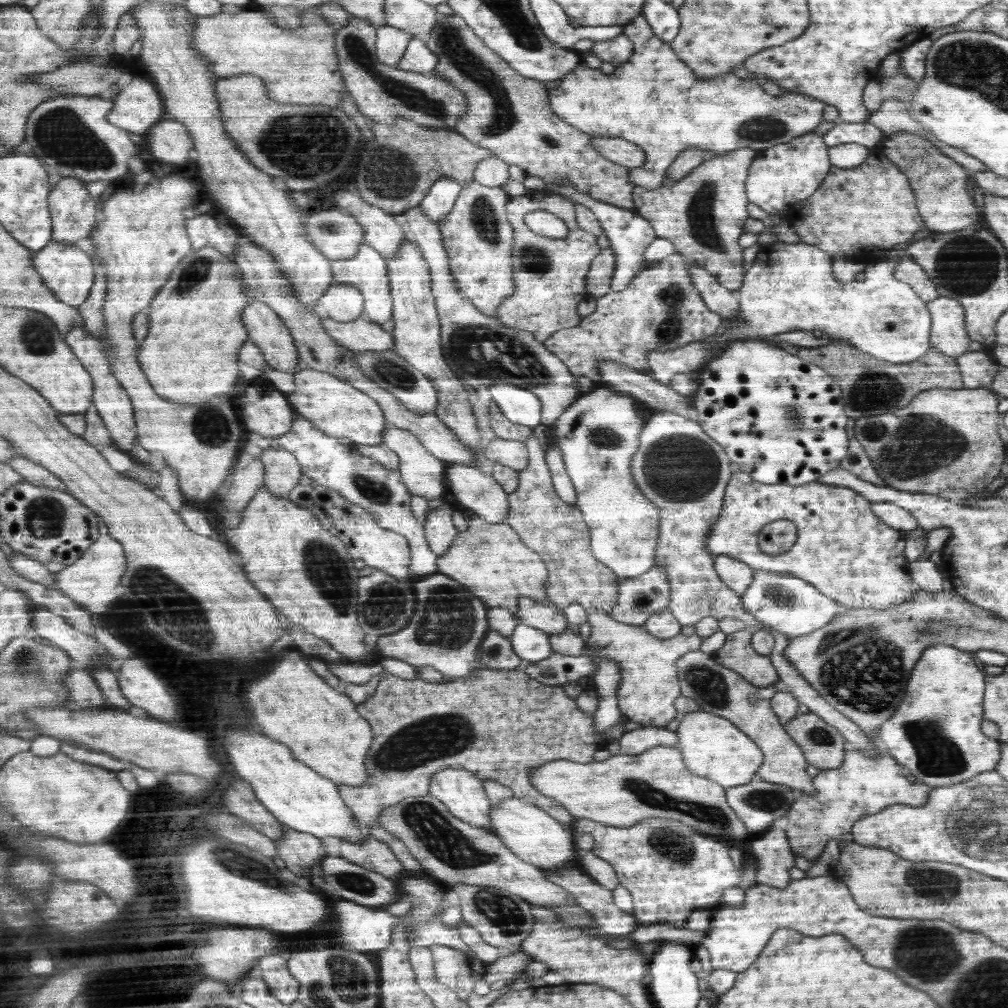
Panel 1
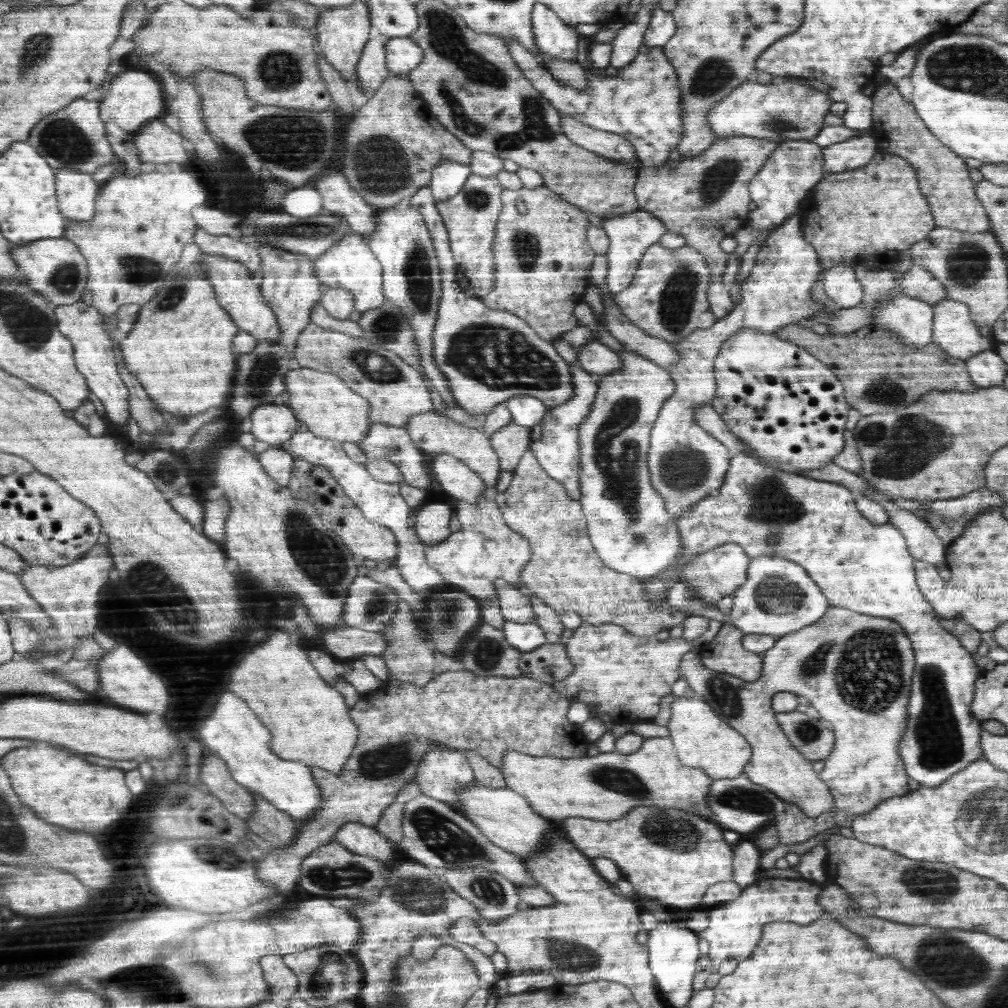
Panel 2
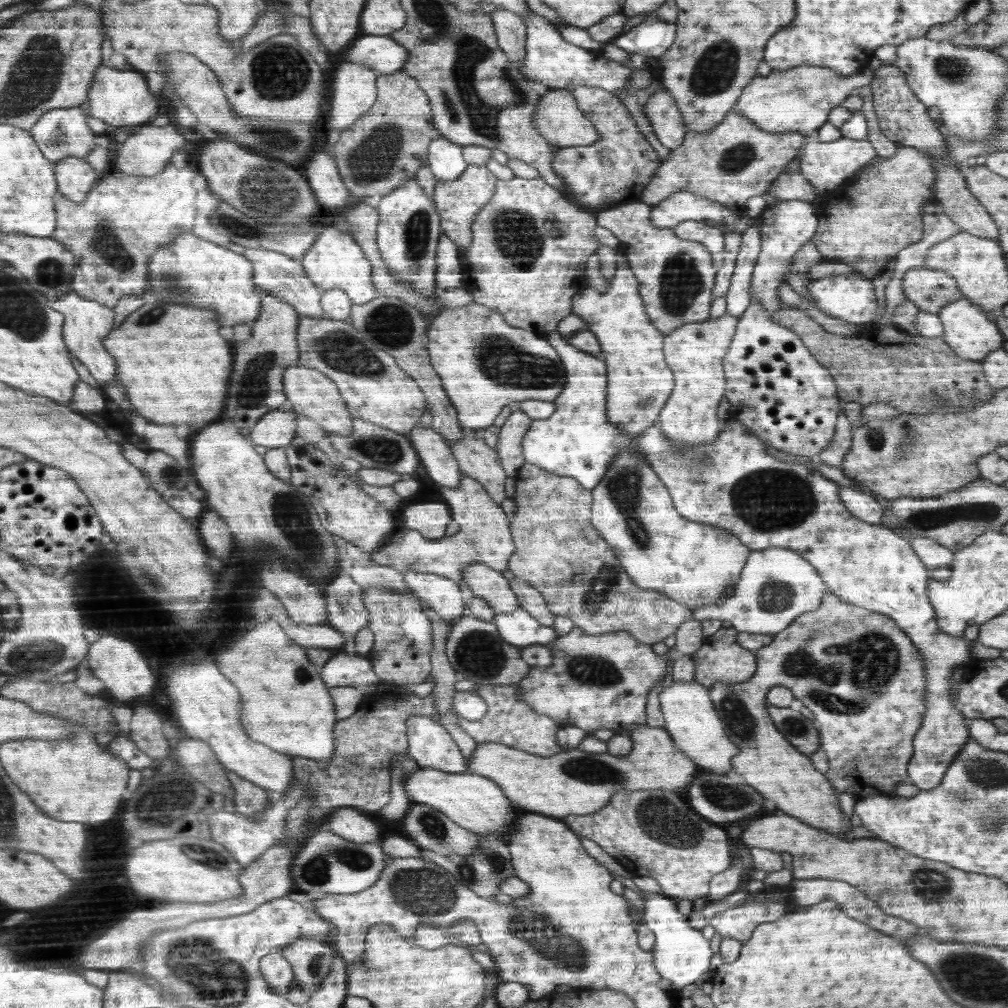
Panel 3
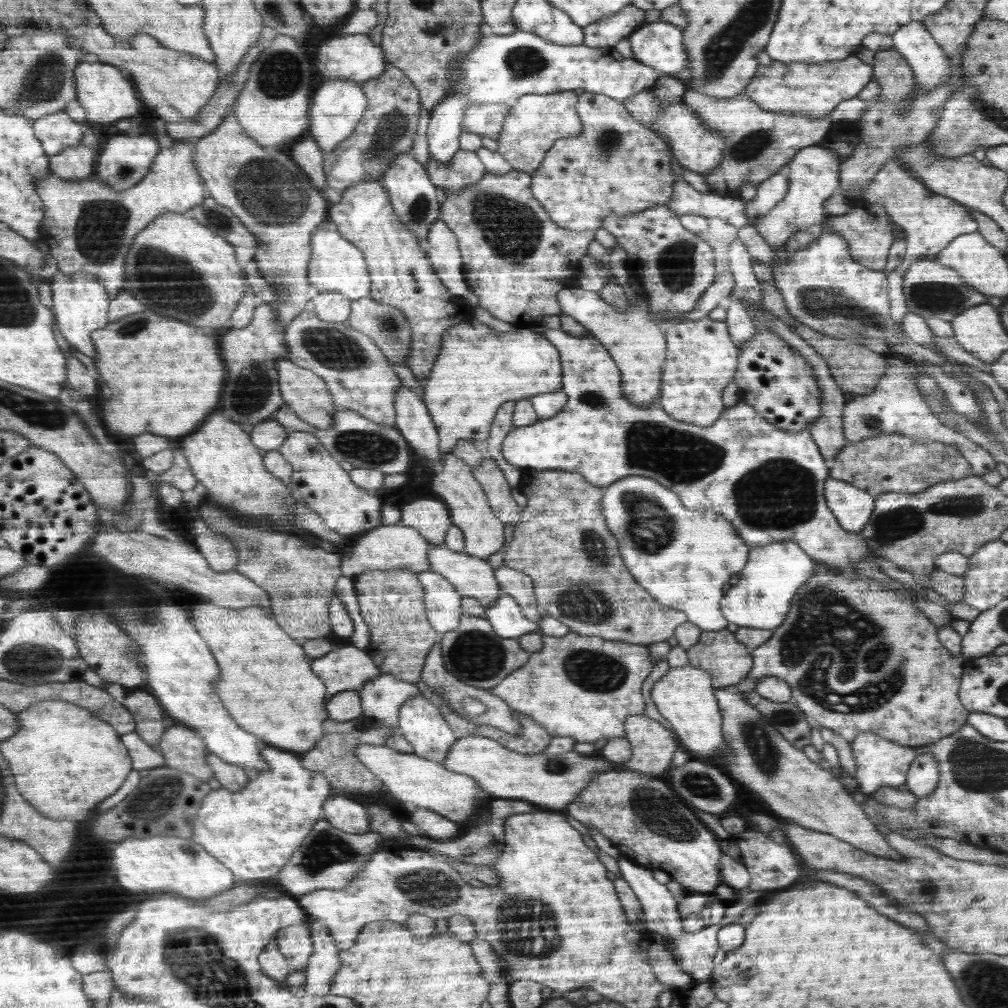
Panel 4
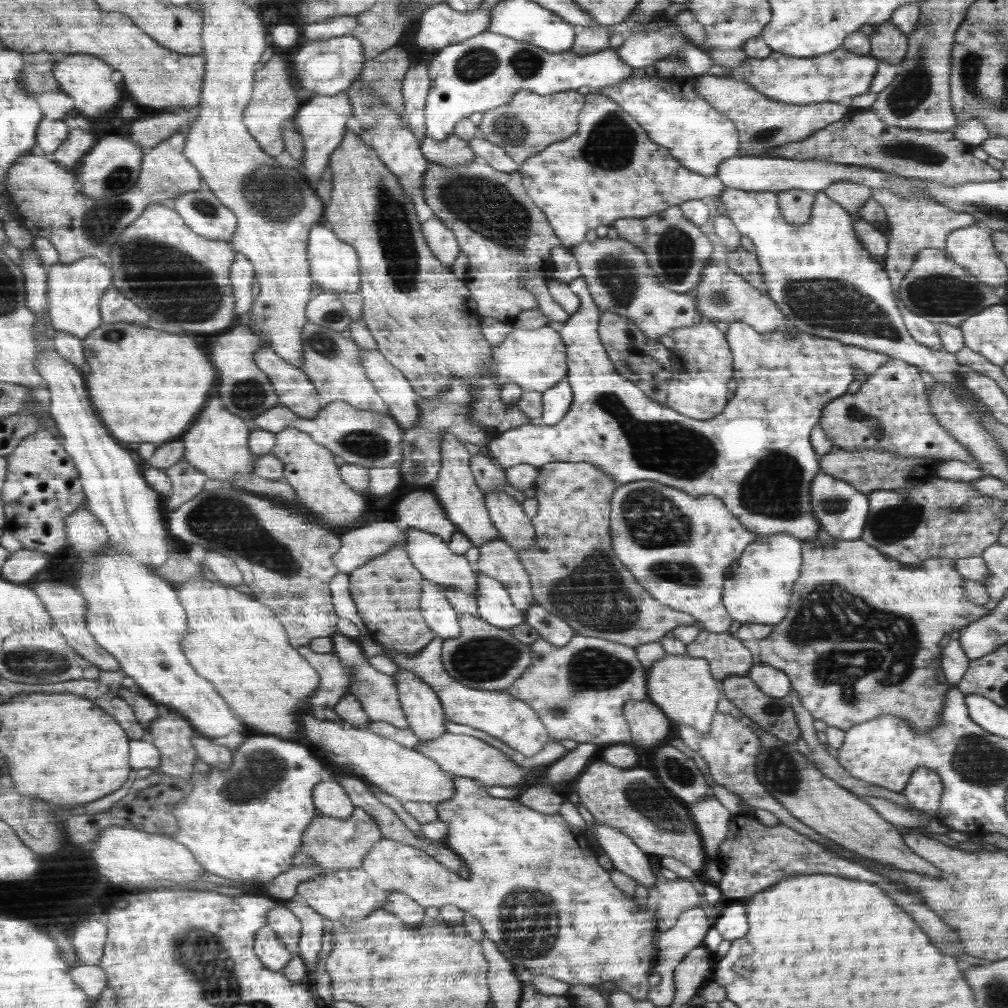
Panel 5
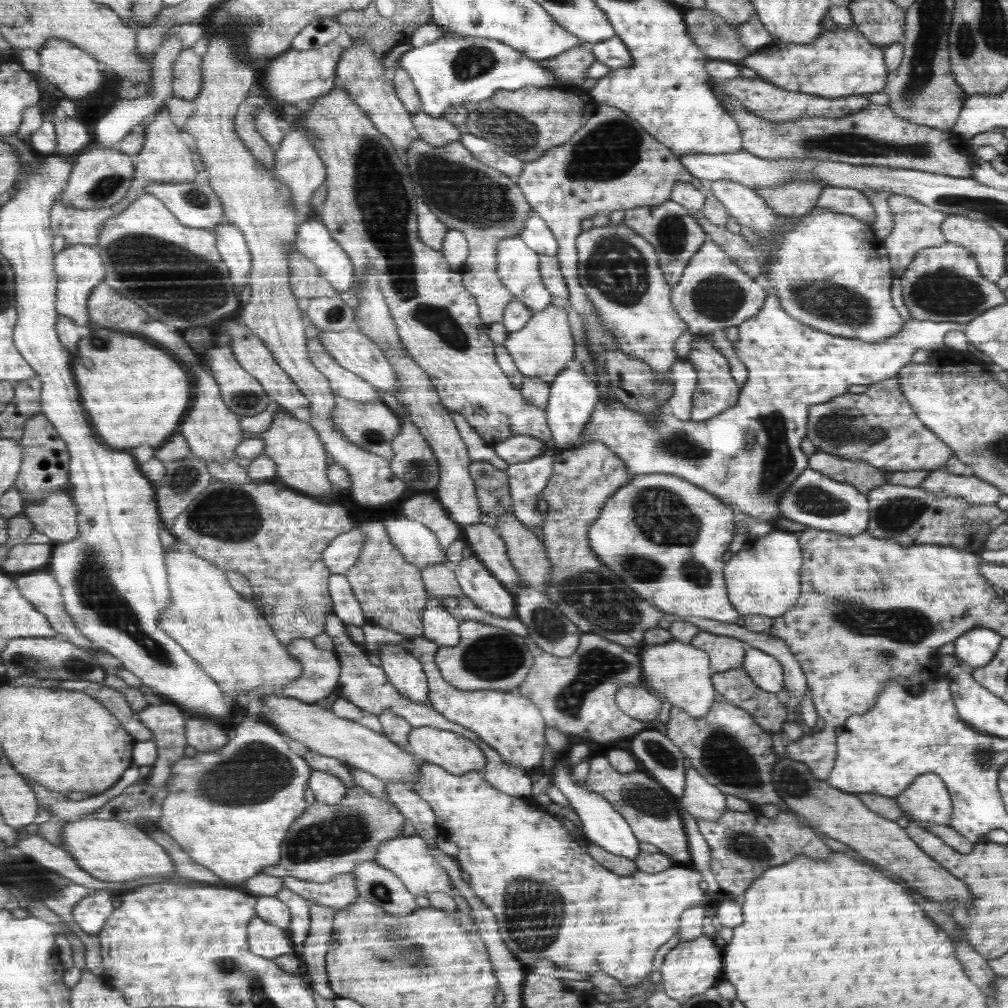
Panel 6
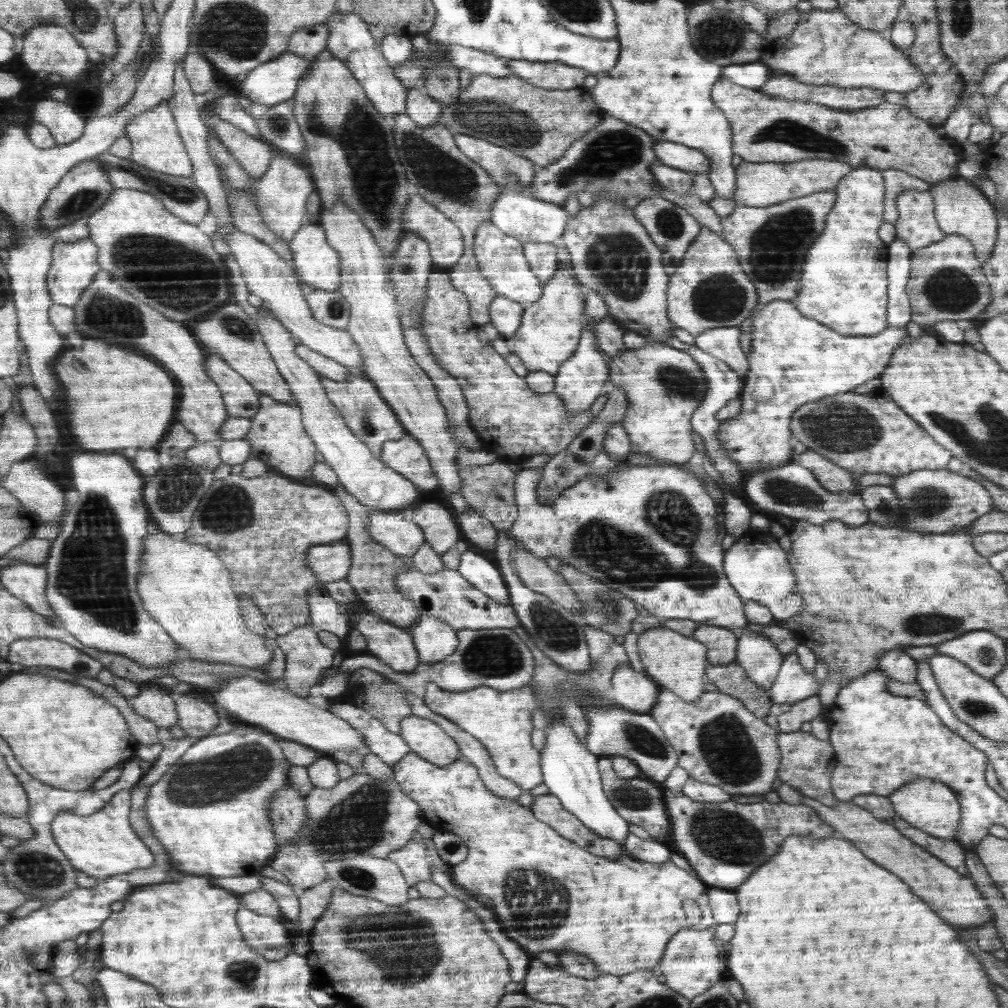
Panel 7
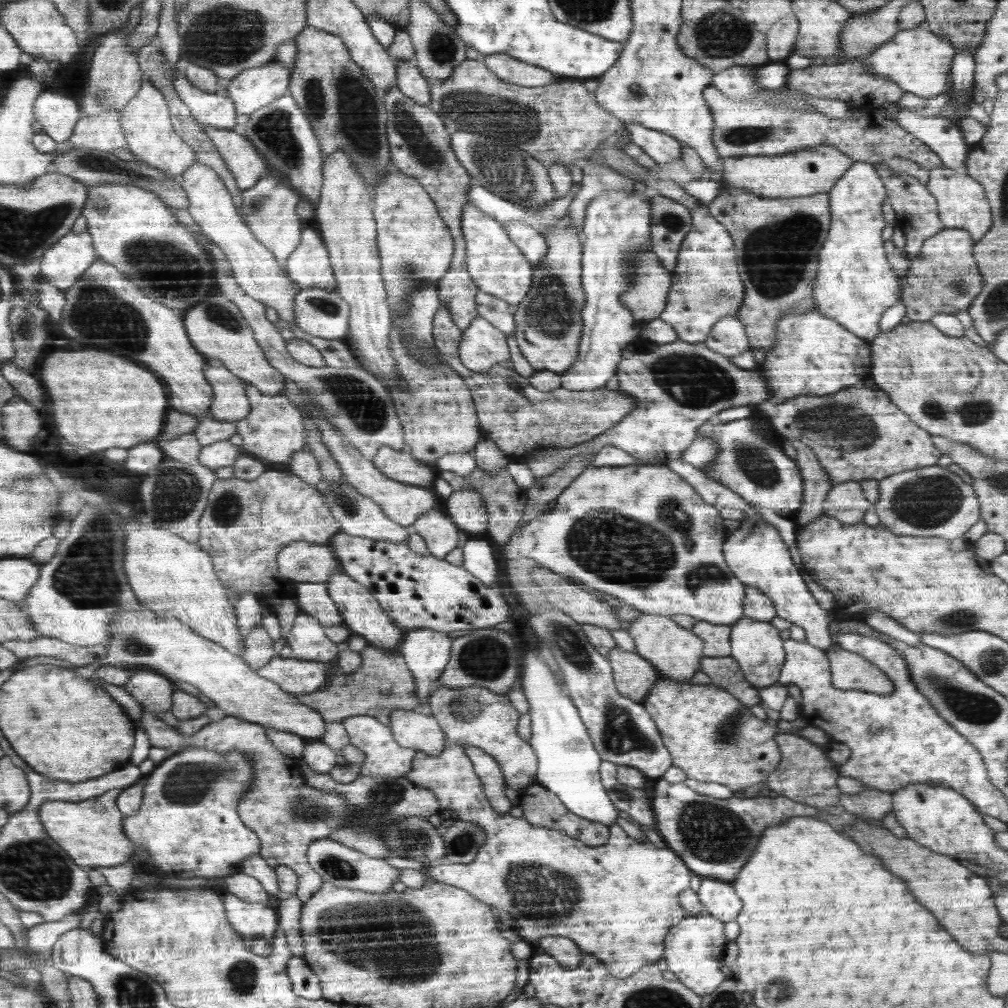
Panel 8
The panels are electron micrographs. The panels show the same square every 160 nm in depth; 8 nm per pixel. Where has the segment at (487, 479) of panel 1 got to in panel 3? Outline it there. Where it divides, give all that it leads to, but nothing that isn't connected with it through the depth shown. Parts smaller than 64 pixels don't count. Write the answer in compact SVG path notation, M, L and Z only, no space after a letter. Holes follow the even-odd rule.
M418 420L409 437L415 443L431 480L442 487L457 487L461 481L462 472L450 446L445 443L441 434L431 426L423 426Z

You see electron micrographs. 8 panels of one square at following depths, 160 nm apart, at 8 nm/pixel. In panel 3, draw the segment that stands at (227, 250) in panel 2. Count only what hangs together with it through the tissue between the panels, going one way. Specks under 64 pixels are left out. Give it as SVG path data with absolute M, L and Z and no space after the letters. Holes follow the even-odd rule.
M234 243L228 245L228 248L250 260L255 285L259 290L274 294L278 298L283 298L286 302L291 303L301 317L308 316L308 318L320 318L320 320L324 318L323 308L321 307L322 290L307 277L300 259L264 249L245 248Z

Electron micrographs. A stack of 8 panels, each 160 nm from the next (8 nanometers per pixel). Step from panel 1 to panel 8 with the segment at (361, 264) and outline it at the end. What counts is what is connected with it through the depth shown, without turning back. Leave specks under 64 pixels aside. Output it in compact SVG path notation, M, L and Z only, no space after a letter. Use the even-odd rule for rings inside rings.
M308 227L303 230L303 242L287 259L285 269L299 289L310 287L334 288L335 270L332 270L330 252L320 234Z

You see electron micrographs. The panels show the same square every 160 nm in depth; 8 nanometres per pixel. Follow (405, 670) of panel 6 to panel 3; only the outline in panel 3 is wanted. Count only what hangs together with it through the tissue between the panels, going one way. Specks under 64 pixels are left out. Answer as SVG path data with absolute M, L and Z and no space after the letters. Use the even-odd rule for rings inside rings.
M412 716L410 719L408 752L418 767L447 773L468 772L466 756L446 728L427 716Z

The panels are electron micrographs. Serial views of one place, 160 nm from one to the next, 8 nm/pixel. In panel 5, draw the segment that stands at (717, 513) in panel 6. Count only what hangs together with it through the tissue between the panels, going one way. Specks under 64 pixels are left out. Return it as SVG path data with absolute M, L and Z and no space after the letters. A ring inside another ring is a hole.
M653 480L634 481L615 490L611 498L610 519L615 554L624 566L628 566L628 570L632 570L632 574L636 574L635 578L640 578L639 583L643 587L666 606L691 614L701 628L716 634L728 631L732 617L723 603L722 584L726 584L724 570L758 536L727 509L725 502L710 495L692 496L687 491Z

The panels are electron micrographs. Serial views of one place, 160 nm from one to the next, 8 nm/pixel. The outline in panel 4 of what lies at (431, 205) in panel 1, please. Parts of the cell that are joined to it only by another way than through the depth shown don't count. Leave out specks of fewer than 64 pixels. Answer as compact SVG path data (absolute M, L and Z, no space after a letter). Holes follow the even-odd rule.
M522 30L506 36L483 36L478 45L471 48L457 70L459 73L455 76L455 81L451 82L454 93L429 113L429 154L441 163L451 161L460 149L461 124L465 110L471 104L512 105L524 94L560 93L574 91L576 88L605 94L623 103L638 93L653 88L660 77L656 69L626 58L615 47L590 47L584 44L562 46Z

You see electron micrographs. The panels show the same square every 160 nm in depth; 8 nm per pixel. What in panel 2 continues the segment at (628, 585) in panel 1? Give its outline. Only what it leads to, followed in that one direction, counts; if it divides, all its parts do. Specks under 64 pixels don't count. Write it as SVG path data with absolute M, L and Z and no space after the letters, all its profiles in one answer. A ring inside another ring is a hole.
M746 453L735 454L732 460L724 486L719 492L704 497L698 504L691 506L690 513L680 516L678 527L683 540L683 554L677 560L676 567L672 564L663 573L643 581L643 589L649 601L656 607L666 605L666 590L679 582L681 568L700 553L719 548L720 545L739 544L751 558L775 555L800 563L819 583L820 590L827 595L832 607L891 618L904 627L907 637L911 639L915 651L915 673L908 702L907 726L899 742L899 753L912 780L916 780L921 786L935 787L962 772L980 757L984 758L982 722L972 711L976 685L982 676L982 670L977 667L972 652L939 623L935 609L919 589L914 567L916 560L907 549L906 536L901 530L890 523L872 523L858 509L857 495L840 483L816 480L802 474L781 473L756 462L755 458L750 458ZM771 534L778 534L775 545L769 541L773 538Z

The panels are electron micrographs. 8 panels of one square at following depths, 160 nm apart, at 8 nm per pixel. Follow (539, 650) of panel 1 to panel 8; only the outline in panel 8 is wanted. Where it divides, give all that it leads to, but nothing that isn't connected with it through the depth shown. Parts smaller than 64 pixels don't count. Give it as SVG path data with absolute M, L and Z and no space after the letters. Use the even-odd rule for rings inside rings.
M468 536L461 547L463 550L462 566L471 571L487 587L498 588L494 580L498 578L498 566L492 546L486 539L479 536ZM494 586L494 587L493 587Z

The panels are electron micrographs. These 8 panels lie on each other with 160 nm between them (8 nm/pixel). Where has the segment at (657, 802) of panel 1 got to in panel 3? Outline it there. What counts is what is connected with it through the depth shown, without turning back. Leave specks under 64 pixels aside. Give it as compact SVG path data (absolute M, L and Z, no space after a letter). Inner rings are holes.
M644 726L636 728L628 736L632 740L633 747L626 756L621 757L612 756L608 752L598 754L584 752L578 748L560 752L551 757L543 757L500 743L478 743L469 758L467 770L499 783L507 792L508 799L523 813L548 814L549 817L564 818L570 815L597 813L611 804L612 796L616 792L636 792L637 790L652 790L652 788L664 788L664 792L682 796L689 792L688 788L698 776L700 766L684 756L683 751L678 749L665 729Z

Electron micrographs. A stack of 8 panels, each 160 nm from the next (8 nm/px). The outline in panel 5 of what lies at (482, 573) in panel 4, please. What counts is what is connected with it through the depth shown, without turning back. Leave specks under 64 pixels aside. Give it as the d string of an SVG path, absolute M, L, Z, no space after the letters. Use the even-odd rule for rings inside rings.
M407 527L406 552L414 568L422 574L425 580L430 580L437 585L451 586L458 591L467 593L478 592L478 568L470 564L464 554L456 554L450 545L444 542L440 535L432 534L417 528Z

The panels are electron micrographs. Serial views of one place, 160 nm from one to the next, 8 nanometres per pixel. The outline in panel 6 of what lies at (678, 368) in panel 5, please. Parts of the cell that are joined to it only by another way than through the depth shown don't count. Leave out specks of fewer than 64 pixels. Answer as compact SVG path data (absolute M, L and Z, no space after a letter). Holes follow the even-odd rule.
M694 334L690 343L688 359L697 372L698 383L693 394L692 421L703 421L718 416L721 412L737 405L742 386L732 380L730 359L719 350L716 343L711 342L708 334Z

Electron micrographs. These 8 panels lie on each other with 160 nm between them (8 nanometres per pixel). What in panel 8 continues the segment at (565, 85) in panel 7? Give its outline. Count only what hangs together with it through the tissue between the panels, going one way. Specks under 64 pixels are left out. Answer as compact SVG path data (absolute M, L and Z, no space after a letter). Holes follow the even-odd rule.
M506 53L484 55L483 63L498 78L518 86L546 86L565 80L560 74L528 64Z

